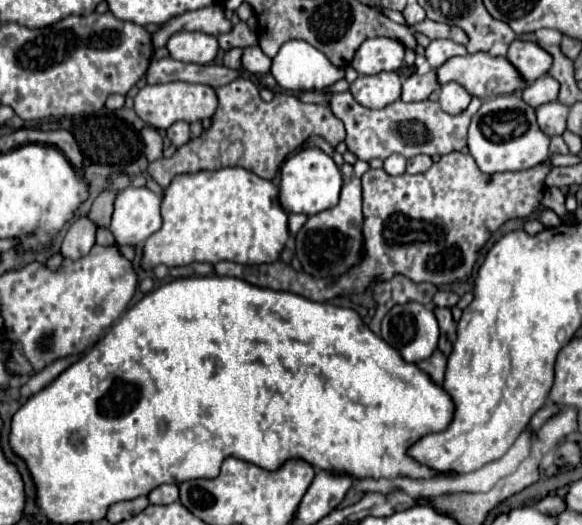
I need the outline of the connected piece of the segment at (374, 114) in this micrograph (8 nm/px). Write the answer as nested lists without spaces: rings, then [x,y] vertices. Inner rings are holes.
[[[344,91],[336,93],[330,97],[330,111],[344,123],[346,127],[346,147],[350,153],[354,153],[358,159],[368,161],[368,159],[386,159],[392,153],[404,155],[406,159],[416,157],[420,153],[424,155],[448,155],[452,151],[460,151],[466,147],[466,133],[472,115],[480,109],[482,99],[472,97],[470,105],[466,111],[460,115],[448,115],[442,113],[440,105],[434,101],[420,101],[420,103],[404,103],[404,101],[394,101],[386,105],[384,109],[366,109],[356,99]],[[410,123],[410,139],[404,139],[400,133],[400,125]]]

